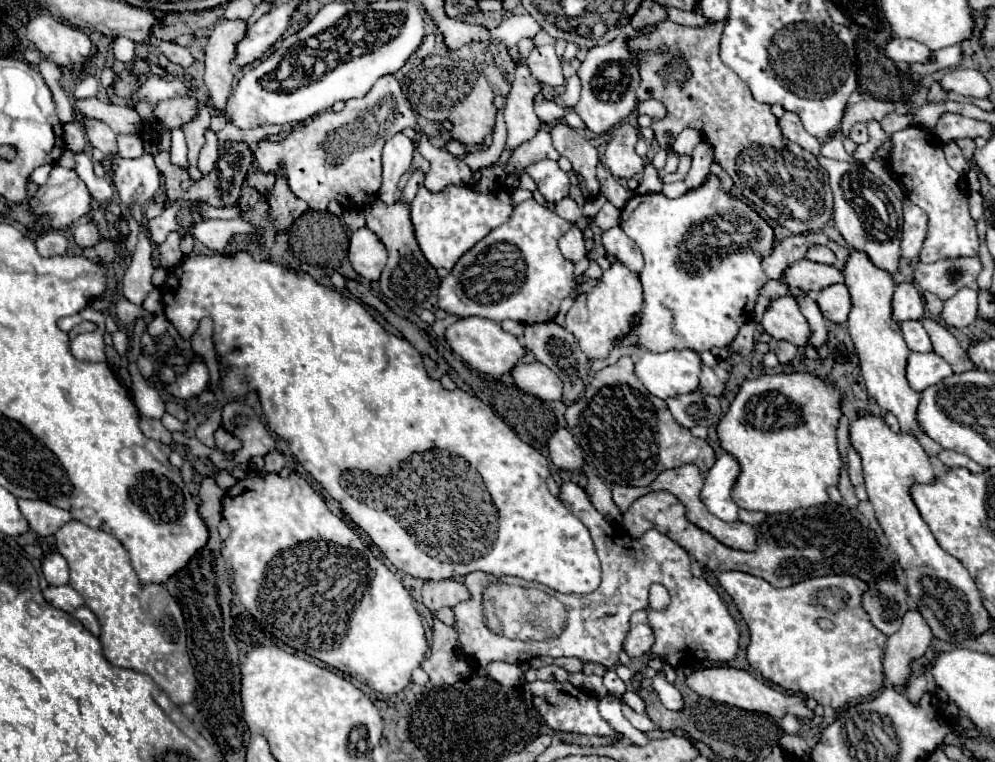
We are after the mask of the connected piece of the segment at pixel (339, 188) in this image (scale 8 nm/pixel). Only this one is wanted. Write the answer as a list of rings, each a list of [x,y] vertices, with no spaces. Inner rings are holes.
[[[387,74],[361,100],[349,100],[343,112],[327,110],[317,114],[281,142],[259,142],[255,158],[263,172],[275,172],[277,176],[285,172],[291,192],[313,210],[325,210],[329,200],[337,200],[345,208],[361,208],[381,188],[381,156],[377,156],[377,150],[383,148],[387,138],[413,124],[417,124],[417,118],[401,90],[399,78]]]

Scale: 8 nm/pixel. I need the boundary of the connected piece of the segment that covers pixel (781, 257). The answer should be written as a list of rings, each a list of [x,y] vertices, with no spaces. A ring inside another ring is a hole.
[[[817,232],[817,234],[797,234],[797,236],[789,236],[787,240],[783,242],[775,242],[775,248],[773,248],[773,254],[763,258],[763,270],[767,274],[767,278],[771,280],[779,280],[783,276],[783,270],[791,268],[795,262],[803,260],[807,250],[811,246],[817,246],[817,244],[823,244],[827,248],[831,248],[839,260],[839,266],[845,266],[847,264],[847,258],[849,258],[849,248],[845,246],[839,246],[835,242],[831,242],[823,232]]]

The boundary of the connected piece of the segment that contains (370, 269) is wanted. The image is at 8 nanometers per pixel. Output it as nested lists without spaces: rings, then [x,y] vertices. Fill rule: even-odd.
[[[363,226],[351,236],[349,262],[355,268],[355,272],[363,278],[379,280],[381,270],[387,262],[387,248],[373,230]]]

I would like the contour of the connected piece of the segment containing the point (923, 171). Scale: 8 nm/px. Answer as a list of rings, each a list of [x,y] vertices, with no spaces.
[[[907,126],[905,130],[893,134],[893,150],[889,156],[889,166],[893,166],[895,178],[905,186],[907,198],[921,206],[929,214],[929,232],[921,248],[921,262],[937,262],[939,258],[959,258],[977,256],[979,238],[975,222],[969,216],[967,206],[967,178],[957,174],[945,160],[943,142],[935,132]]]

